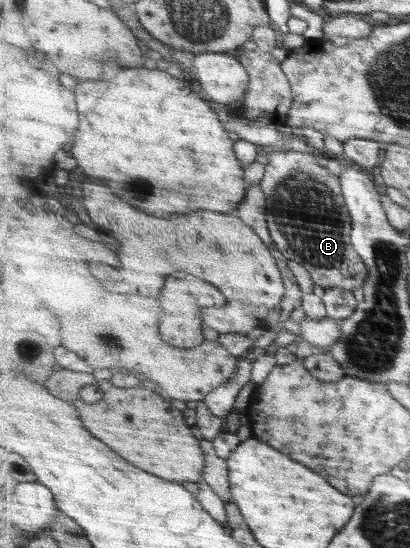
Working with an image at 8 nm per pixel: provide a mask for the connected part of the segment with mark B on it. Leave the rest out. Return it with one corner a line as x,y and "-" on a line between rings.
274,151
266,166
266,177
260,184
268,197
268,221
273,238
288,260
298,261
308,268
314,281
324,289
344,287
360,293
370,277
370,268
354,248
354,221
341,185
341,176
319,165
317,156
310,153
303,155
291,151

